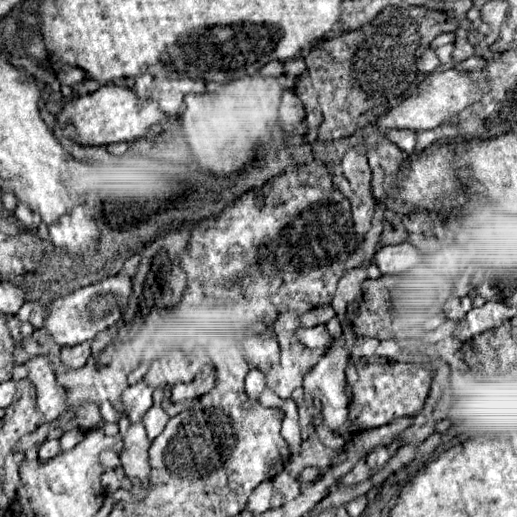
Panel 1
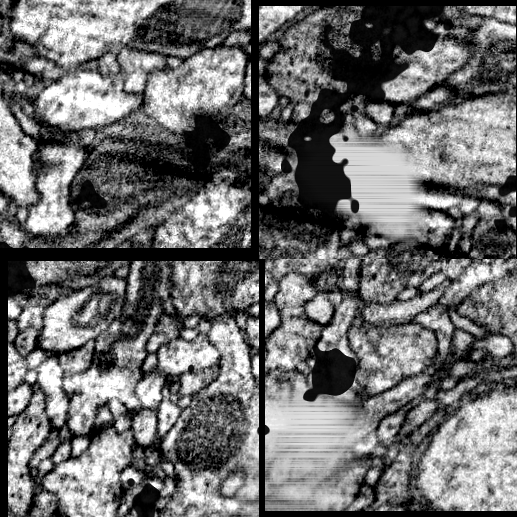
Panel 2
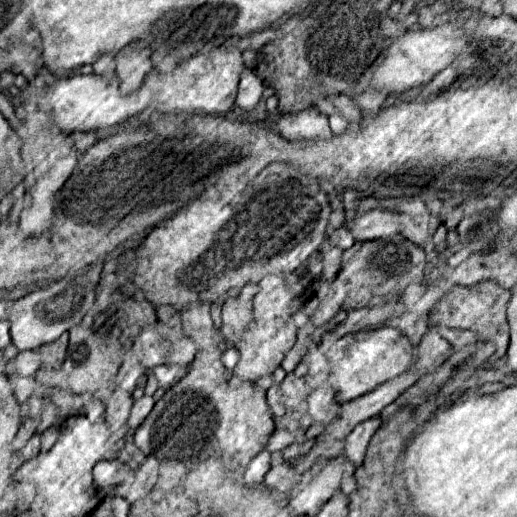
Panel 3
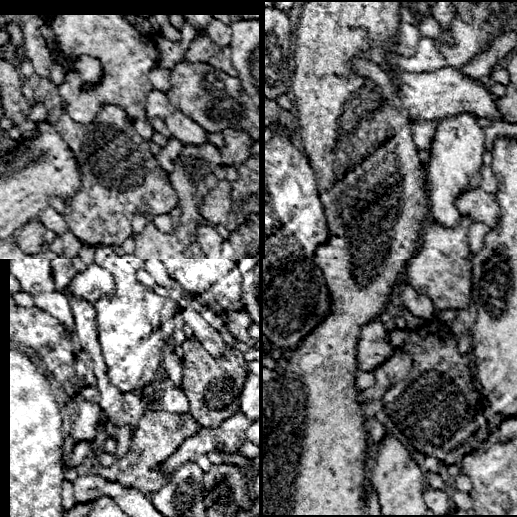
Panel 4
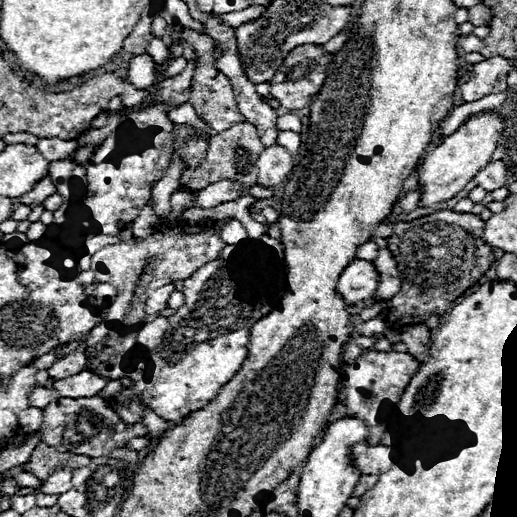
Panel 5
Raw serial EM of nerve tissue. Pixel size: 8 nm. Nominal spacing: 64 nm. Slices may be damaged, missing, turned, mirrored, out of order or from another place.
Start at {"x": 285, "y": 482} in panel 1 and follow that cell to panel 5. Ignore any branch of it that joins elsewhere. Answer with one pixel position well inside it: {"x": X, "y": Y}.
{"x": 1, "y": 207}

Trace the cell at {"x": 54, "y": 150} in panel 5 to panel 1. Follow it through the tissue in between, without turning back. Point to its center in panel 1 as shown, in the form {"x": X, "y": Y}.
{"x": 380, "y": 455}

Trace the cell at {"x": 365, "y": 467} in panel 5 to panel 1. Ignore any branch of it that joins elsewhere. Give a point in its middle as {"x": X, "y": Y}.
{"x": 169, "y": 94}

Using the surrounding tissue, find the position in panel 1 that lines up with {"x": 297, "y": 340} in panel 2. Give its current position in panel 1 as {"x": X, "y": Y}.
{"x": 293, "y": 368}

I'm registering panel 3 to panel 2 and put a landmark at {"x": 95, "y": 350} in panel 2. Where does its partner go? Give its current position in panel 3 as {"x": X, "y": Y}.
{"x": 69, "y": 342}

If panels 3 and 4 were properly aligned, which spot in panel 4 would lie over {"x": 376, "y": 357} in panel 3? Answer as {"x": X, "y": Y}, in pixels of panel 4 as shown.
{"x": 131, "y": 348}

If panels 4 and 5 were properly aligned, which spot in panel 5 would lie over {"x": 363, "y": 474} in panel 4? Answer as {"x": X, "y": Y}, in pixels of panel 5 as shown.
{"x": 411, "y": 166}

